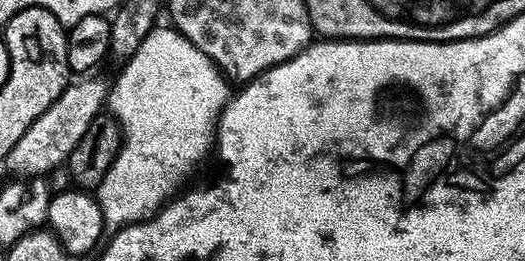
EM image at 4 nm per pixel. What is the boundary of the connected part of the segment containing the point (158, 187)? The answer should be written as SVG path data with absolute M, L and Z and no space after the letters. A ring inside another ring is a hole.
M154 26L153 30L147 33L147 37L143 37L143 45L139 45L139 49L135 49L135 53L122 66L125 68L122 69L121 76L114 81L113 87L111 83L111 90L107 95L108 110L121 127L121 147L117 150L117 156L111 165L111 169L107 169L103 181L95 188L95 198L97 204L101 207L106 228L109 229L130 227L132 223L142 223L144 219L150 219L152 215L157 214L170 199L174 198L186 186L184 183L188 181L189 174L196 169L197 163L203 162L214 150L215 140L217 138L217 126L221 121L221 115L225 110L225 105L231 98L231 90L229 91L229 86L231 86L230 80L226 78L221 68L213 63L211 57L207 57L207 53L203 53L195 44L187 41L187 37L172 26L161 26Z

